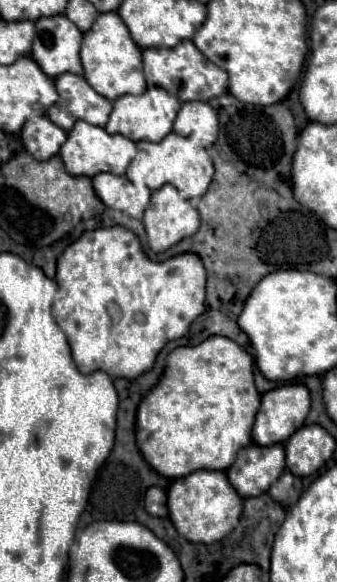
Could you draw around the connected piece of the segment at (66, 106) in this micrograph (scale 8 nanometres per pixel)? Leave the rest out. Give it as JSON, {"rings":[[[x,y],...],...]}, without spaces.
{"rings":[[[65,73],[55,79],[59,101],[47,111],[47,117],[63,131],[71,131],[75,121],[83,119],[91,125],[105,127],[111,115],[111,101],[95,93],[93,87],[75,73]]]}

